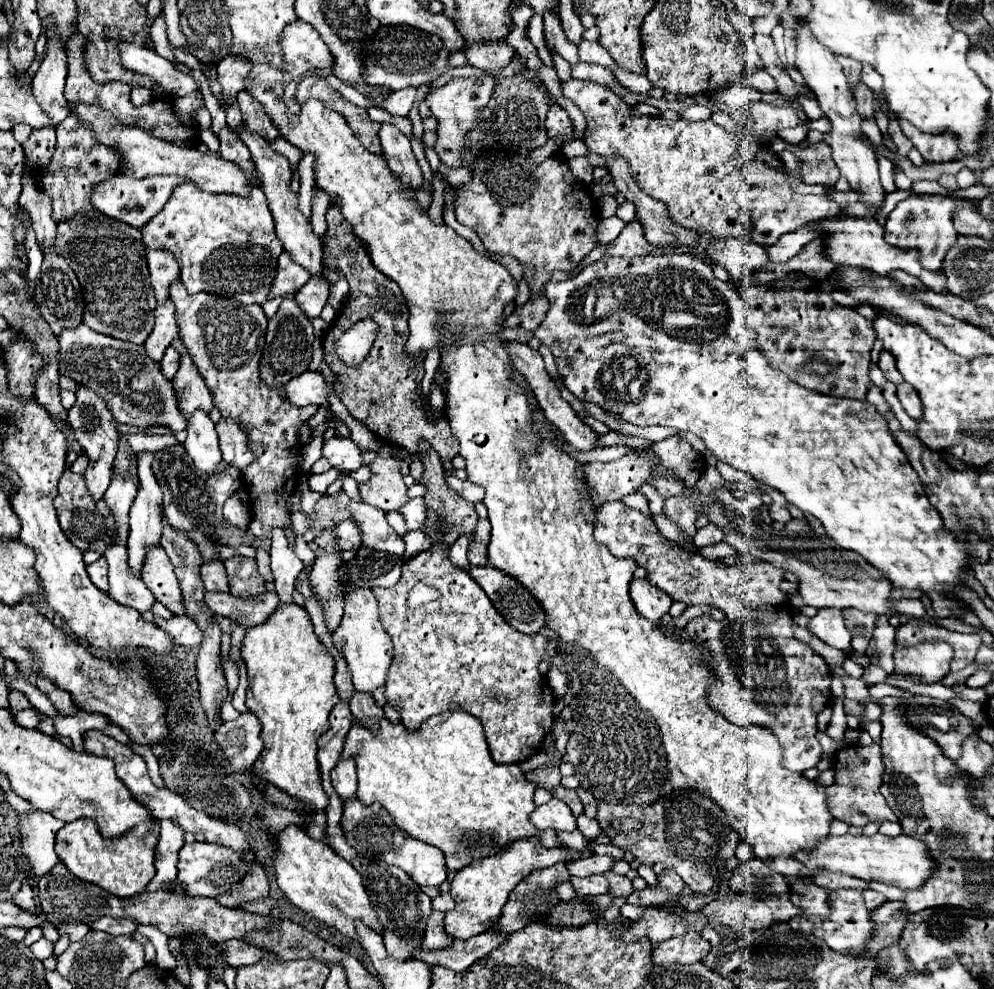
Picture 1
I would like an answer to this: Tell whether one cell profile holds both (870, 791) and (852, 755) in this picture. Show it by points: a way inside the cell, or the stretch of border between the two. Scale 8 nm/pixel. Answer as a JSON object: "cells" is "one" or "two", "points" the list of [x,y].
{"cells":"one","points":[[857,773]]}

